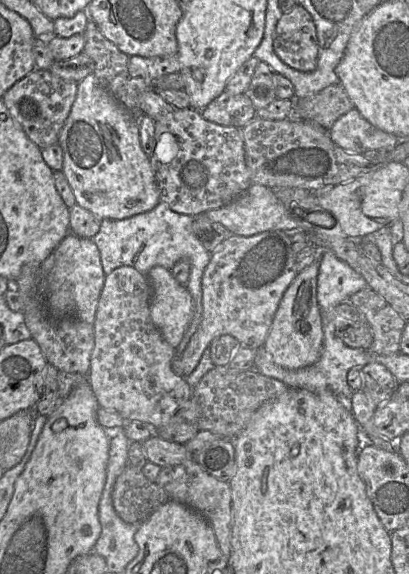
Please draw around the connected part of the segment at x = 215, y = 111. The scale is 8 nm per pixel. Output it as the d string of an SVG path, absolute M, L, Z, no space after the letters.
M224 91L200 113L208 122L242 129L257 117L256 112L245 94L231 95Z

